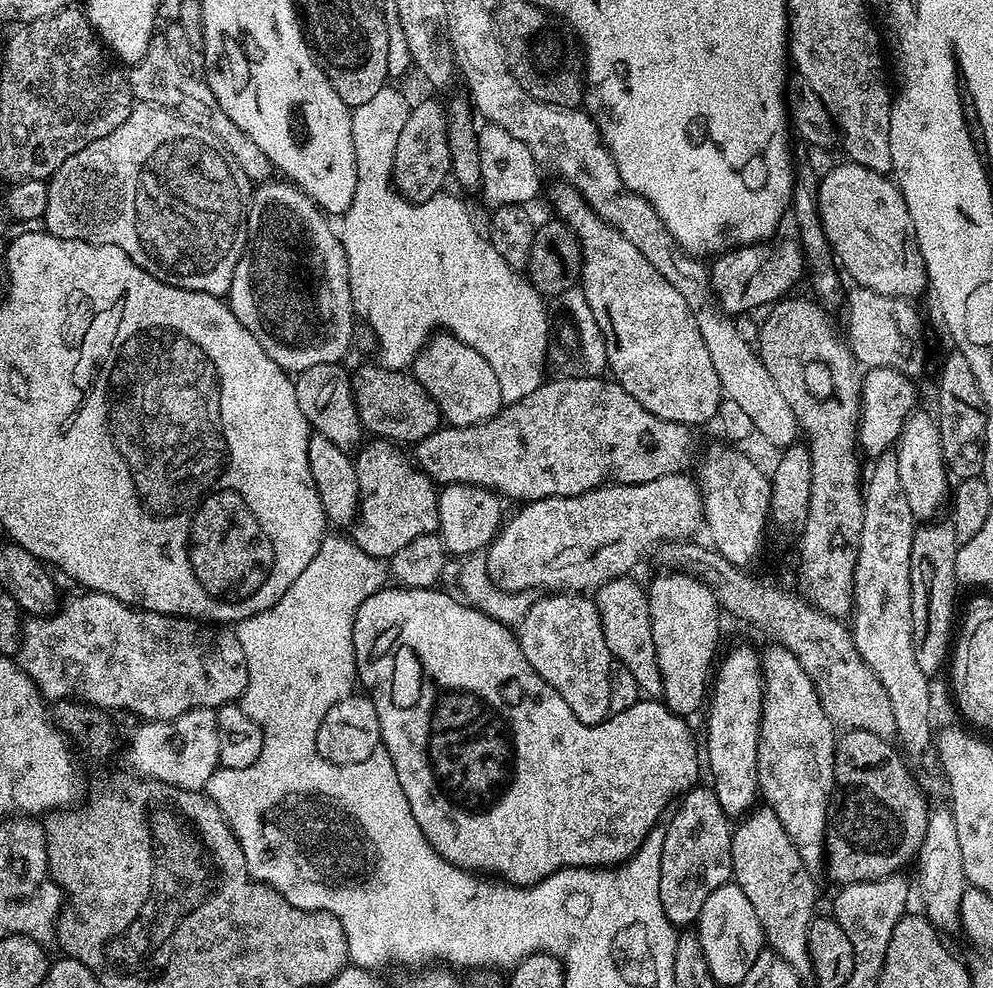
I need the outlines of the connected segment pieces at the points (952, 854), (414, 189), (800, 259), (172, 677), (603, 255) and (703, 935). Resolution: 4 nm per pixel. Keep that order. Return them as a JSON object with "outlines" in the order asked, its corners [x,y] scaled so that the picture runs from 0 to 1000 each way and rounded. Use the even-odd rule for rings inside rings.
{"outlines":[[[[940,817],[936,821],[928,856],[920,867],[921,874],[922,895],[926,898],[926,911],[931,914],[930,926],[934,927],[944,940],[962,940],[967,933],[967,914],[973,892],[969,881],[969,859],[965,857],[965,836],[961,836],[958,817]]],[[[423,101],[420,105],[418,102],[412,108],[409,128],[405,128],[405,136],[401,136],[397,152],[395,185],[399,193],[418,206],[424,206],[435,198],[444,197],[446,190],[443,189],[446,188],[447,181],[452,181],[454,172],[448,106],[439,101]]],[[[778,242],[776,245],[750,247],[724,256],[715,267],[715,296],[726,316],[741,322],[744,316],[756,312],[776,310],[794,296],[806,282],[811,282],[810,254],[801,242]],[[778,246],[778,247],[777,247]],[[722,304],[722,305],[721,305]]],[[[85,597],[80,601],[65,611],[63,608],[62,614],[51,623],[25,627],[20,638],[20,677],[36,691],[45,710],[75,709],[102,719],[122,717],[152,731],[174,729],[196,717],[217,719],[245,704],[250,689],[248,662],[244,662],[244,654],[233,635],[206,635],[200,628],[147,619],[102,599]]],[[[560,184],[560,187],[552,194],[552,202],[556,205],[556,211],[561,220],[574,229],[574,233],[578,233],[578,237],[584,246],[586,253],[586,273],[584,274],[584,282],[582,290],[589,296],[590,306],[593,307],[594,314],[597,315],[598,323],[605,335],[606,342],[609,344],[610,362],[612,363],[611,371],[614,373],[615,380],[621,389],[625,389],[633,399],[651,415],[655,415],[655,419],[659,419],[668,425],[674,425],[680,429],[692,429],[700,431],[700,429],[709,429],[712,425],[720,426],[725,415],[725,406],[727,404],[727,394],[723,379],[719,379],[719,366],[715,366],[715,357],[711,355],[711,346],[707,346],[707,338],[703,334],[703,326],[701,325],[700,315],[693,309],[691,302],[687,302],[687,298],[683,298],[683,294],[679,294],[679,289],[675,289],[675,285],[671,285],[671,281],[667,281],[667,277],[663,277],[663,273],[659,273],[659,269],[655,269],[655,265],[646,257],[640,250],[630,242],[630,237],[626,237],[618,229],[611,227],[605,219],[596,212],[596,210],[584,199],[582,191],[574,186]]],[[[739,893],[723,897],[723,901],[719,901],[715,909],[711,909],[711,917],[707,917],[703,932],[703,946],[707,966],[711,974],[718,978],[757,976],[771,955],[763,925],[759,925],[759,917],[755,917],[755,909],[751,909],[751,905],[747,905],[747,901]]]]}

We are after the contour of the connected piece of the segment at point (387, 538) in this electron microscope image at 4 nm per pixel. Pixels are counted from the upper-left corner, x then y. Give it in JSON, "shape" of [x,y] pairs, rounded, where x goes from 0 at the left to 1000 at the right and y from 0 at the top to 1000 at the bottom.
{"shape":[[[375,443],[356,462],[363,504],[362,517],[359,519],[358,527],[352,534],[352,546],[366,559],[374,563],[394,565],[397,561],[401,561],[401,557],[405,557],[405,553],[417,549],[417,545],[436,541],[443,532],[441,528],[440,491],[425,475],[420,474],[412,463],[410,466],[407,463],[407,457],[408,454],[404,450],[394,445]]]}

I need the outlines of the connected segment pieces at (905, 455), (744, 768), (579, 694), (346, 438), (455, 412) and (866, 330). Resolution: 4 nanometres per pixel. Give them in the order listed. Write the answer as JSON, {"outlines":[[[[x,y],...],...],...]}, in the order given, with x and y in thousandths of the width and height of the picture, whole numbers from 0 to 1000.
{"outlines":[[[[927,415],[919,416],[906,436],[900,456],[904,468],[904,484],[908,488],[908,500],[916,508],[916,516],[923,527],[935,528],[940,525],[943,513],[957,502],[955,481],[957,475],[951,468],[947,450],[947,430]]],[[[745,652],[742,656],[737,656],[733,661],[724,665],[723,671],[719,676],[719,683],[715,688],[715,707],[711,713],[711,721],[713,717],[713,734],[710,735],[709,749],[707,745],[707,753],[713,756],[713,765],[711,761],[711,777],[717,780],[717,790],[715,790],[715,797],[720,802],[723,808],[723,816],[727,816],[727,820],[735,828],[745,828],[750,824],[758,821],[759,815],[763,810],[763,795],[761,793],[761,768],[763,767],[763,747],[765,746],[765,712],[769,710],[769,689],[767,685],[767,664],[764,659],[760,660],[757,656],[752,656],[751,653]]],[[[548,601],[548,604],[537,606],[532,619],[522,633],[522,647],[526,662],[530,662],[530,670],[538,674],[538,678],[570,710],[570,715],[578,719],[578,727],[582,731],[604,733],[611,729],[614,722],[614,674],[616,663],[610,654],[610,646],[606,642],[606,634],[602,626],[599,606],[592,601]]],[[[345,367],[312,370],[297,378],[296,388],[300,411],[310,425],[311,434],[325,443],[330,443],[346,457],[353,459],[368,444],[369,438],[361,423],[353,380],[351,373],[346,371]]],[[[439,338],[424,352],[414,380],[437,403],[443,420],[454,432],[477,431],[503,419],[508,405],[502,382],[493,367],[468,346],[452,338]]],[[[862,289],[851,301],[850,314],[852,314],[852,347],[858,356],[862,367],[871,373],[878,371],[898,371],[918,383],[924,382],[926,367],[931,364],[931,332],[922,328],[922,316],[913,312],[909,303],[901,300],[889,300],[880,294]]]]}

